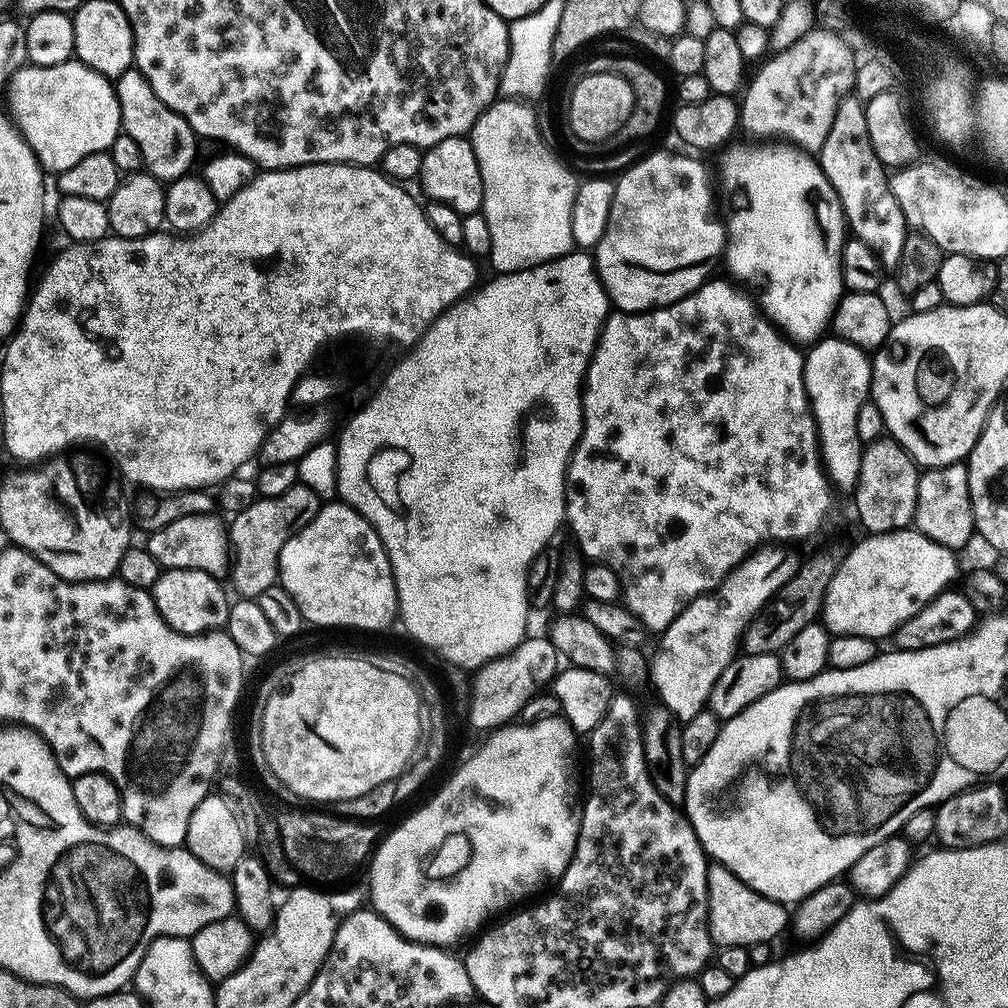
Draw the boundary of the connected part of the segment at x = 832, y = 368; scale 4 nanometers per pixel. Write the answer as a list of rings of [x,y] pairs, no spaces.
[[[817,339],[804,357],[804,388],[820,434],[820,453],[826,471],[838,483],[855,487],[860,476],[862,443],[858,436],[858,412],[869,399],[872,387],[872,362],[869,353],[849,340]]]

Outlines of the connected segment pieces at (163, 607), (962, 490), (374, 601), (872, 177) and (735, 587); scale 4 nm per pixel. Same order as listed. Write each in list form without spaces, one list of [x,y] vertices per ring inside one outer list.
[[[169,568],[161,571],[158,582],[150,589],[152,601],[156,603],[156,613],[174,630],[178,630],[187,636],[203,636],[205,633],[223,629],[228,623],[230,599],[228,600],[228,596],[224,593],[224,588],[220,583],[221,581],[210,575],[209,572],[194,570],[193,568],[190,570]]]
[[[961,462],[947,464],[941,468],[930,468],[921,475],[918,482],[914,528],[926,538],[953,550],[960,550],[960,547],[971,536],[974,536],[967,463]]]
[[[335,503],[321,506],[316,517],[282,546],[278,583],[289,592],[304,618],[326,622],[384,620],[391,625],[397,619],[398,605],[390,558],[369,521],[349,504]]]
[[[854,94],[841,95],[837,100],[830,134],[826,134],[826,142],[822,142],[818,163],[824,177],[838,194],[851,233],[878,253],[885,269],[895,269],[902,258],[904,240],[909,236],[910,229],[888,186],[886,165],[872,149],[870,132],[866,130],[864,104]]]
[[[768,546],[747,556],[714,591],[687,604],[678,614],[678,618],[674,618],[674,622],[670,622],[670,626],[659,637],[660,649],[657,650],[656,657],[653,655],[650,660],[650,677],[652,676],[652,684],[656,687],[661,702],[665,704],[661,705],[677,721],[694,718],[694,714],[706,707],[714,682],[718,682],[718,674],[726,670],[726,666],[737,653],[738,643],[749,621],[775,597],[783,584],[790,582],[790,578],[796,575],[797,561],[792,561],[786,551],[778,548],[781,547]]]

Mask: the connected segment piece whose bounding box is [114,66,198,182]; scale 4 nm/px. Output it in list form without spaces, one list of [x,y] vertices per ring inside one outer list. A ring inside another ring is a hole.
[[[134,66],[115,77],[114,87],[123,135],[134,138],[134,143],[142,150],[148,175],[155,176],[161,182],[171,182],[179,176],[189,175],[188,167],[196,156],[198,143],[198,137],[191,126],[174,110],[170,110],[170,106],[166,106],[158,94],[154,94],[154,86],[150,86],[150,82],[146,82],[146,78]]]

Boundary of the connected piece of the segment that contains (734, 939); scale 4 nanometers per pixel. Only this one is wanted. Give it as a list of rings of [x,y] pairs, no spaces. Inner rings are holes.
[[[715,862],[708,865],[708,928],[712,931],[713,941],[717,945],[729,948],[730,946],[742,946],[748,948],[754,944],[767,944],[775,941],[775,936],[784,932],[784,927],[790,924],[790,912],[783,904],[776,900],[766,898],[758,894],[750,886],[746,886],[726,866]]]

